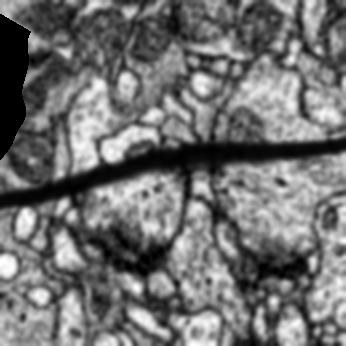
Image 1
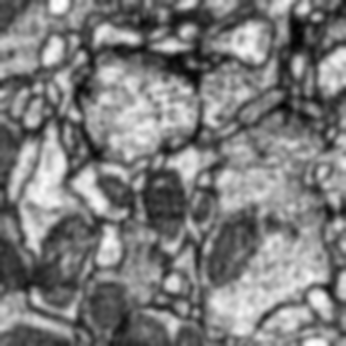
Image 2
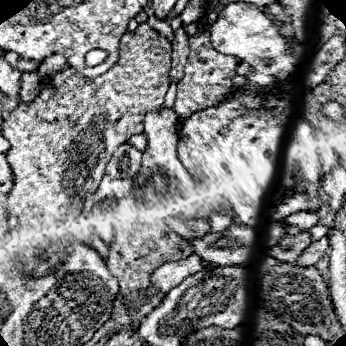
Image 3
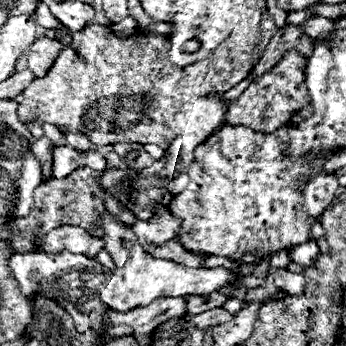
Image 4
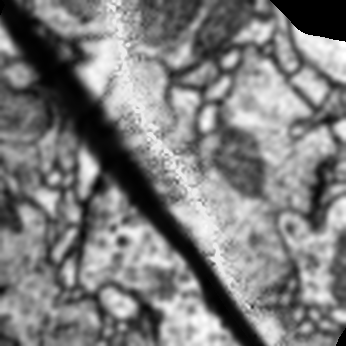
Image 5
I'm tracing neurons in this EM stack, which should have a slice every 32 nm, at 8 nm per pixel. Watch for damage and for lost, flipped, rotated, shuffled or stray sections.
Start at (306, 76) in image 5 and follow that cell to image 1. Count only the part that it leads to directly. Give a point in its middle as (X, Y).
(319, 106)

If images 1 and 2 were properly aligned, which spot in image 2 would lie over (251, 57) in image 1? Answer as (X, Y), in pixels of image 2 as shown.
(197, 327)

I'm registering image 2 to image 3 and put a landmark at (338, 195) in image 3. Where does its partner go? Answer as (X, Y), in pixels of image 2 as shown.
(51, 55)

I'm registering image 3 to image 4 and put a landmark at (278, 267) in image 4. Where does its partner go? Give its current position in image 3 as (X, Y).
(315, 177)

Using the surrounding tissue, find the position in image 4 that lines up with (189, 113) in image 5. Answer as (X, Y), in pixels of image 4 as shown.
(74, 153)

